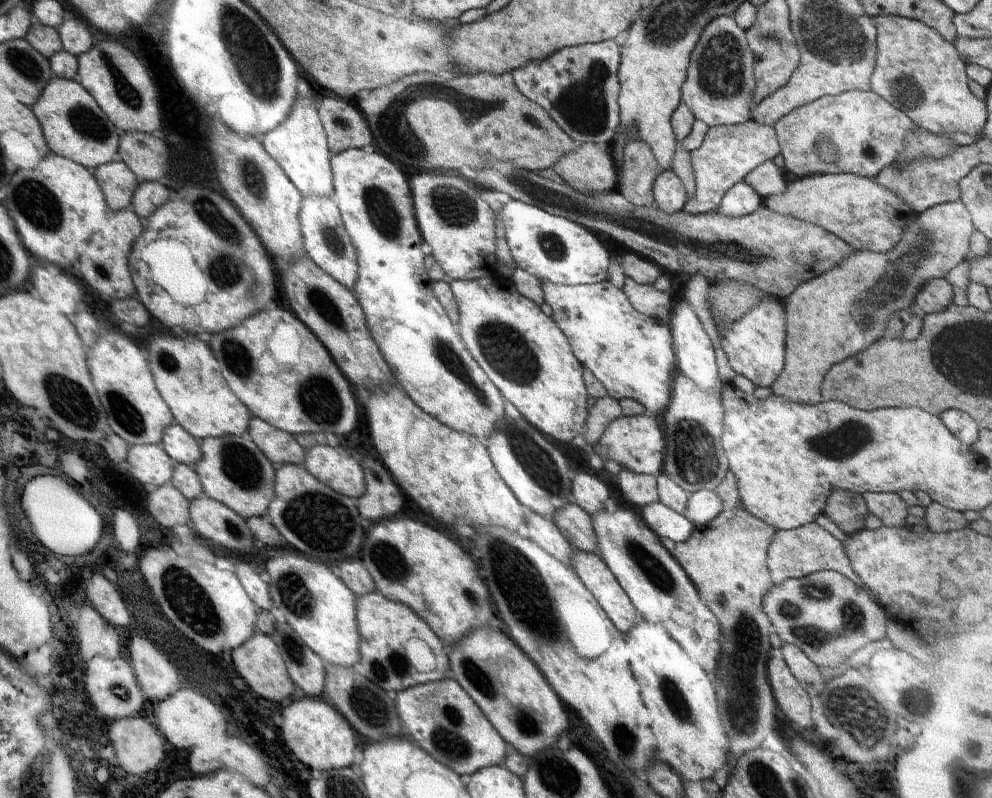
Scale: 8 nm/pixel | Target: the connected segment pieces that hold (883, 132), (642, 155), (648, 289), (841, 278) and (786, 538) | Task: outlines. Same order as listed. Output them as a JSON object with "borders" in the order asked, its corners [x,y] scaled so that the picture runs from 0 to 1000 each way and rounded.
{"borders":[[[[854,114],[810,130],[784,150],[779,160],[792,206],[790,214],[805,222],[858,217],[881,223],[907,198],[912,170],[925,159],[880,114]]],[[[633,170],[629,185],[629,207],[624,217],[622,241],[638,258],[659,258],[658,232],[669,213],[662,206],[653,180],[644,172]]],[[[634,347],[630,350],[627,363],[641,390],[669,405],[676,401],[677,373],[674,366],[665,366],[657,357],[642,356]]],[[[968,251],[949,254],[935,261],[916,279],[911,286],[908,301],[896,316],[859,313],[847,332],[806,356],[792,376],[792,446],[790,462],[776,485],[779,494],[800,506],[820,509],[830,504],[827,484],[835,464],[890,425],[895,401],[906,390],[918,388],[922,383],[923,368],[930,357],[941,350],[952,350],[968,328],[978,323],[977,299],[982,289],[984,287],[978,268]]],[[[823,654],[804,663],[784,663],[773,690],[773,712],[780,733],[789,732],[795,726],[806,726],[824,716],[838,716],[859,727],[863,733],[867,732],[867,736],[873,739],[872,733],[858,712],[858,706],[850,689],[850,682]]]]}

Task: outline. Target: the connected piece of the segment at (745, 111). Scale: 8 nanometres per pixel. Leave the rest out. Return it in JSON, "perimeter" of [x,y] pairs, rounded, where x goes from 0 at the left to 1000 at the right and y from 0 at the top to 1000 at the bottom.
{"perimeter":[[[728,20],[714,30],[697,66],[695,78],[693,98],[686,112],[686,130],[675,150],[682,178],[690,177],[702,149],[715,160],[744,157],[757,149],[761,134],[759,119],[763,108],[759,88],[760,70],[751,39],[738,20]]]}

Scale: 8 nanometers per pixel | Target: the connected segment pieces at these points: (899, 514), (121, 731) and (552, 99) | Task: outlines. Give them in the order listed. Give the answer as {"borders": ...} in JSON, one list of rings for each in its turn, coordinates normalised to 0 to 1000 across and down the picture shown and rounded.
{"borders":[[[[905,618],[869,619],[874,639],[885,647],[890,658],[895,660],[911,660],[916,643],[914,633],[907,625]]],[[[125,900],[111,910],[109,922],[119,945],[119,957],[131,970],[155,965],[165,952],[163,922],[143,900]]],[[[612,49],[567,60],[551,73],[523,84],[515,93],[522,114],[542,130],[576,175],[612,184],[625,155],[622,98],[625,78],[625,50]]]]}

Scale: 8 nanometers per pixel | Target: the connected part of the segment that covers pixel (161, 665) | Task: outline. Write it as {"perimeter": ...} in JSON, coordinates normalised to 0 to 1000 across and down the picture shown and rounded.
{"perimeter":[[[137,797],[129,807],[129,820],[137,852],[149,877],[165,877],[167,872],[183,865],[175,835],[153,810],[153,805]]]}

